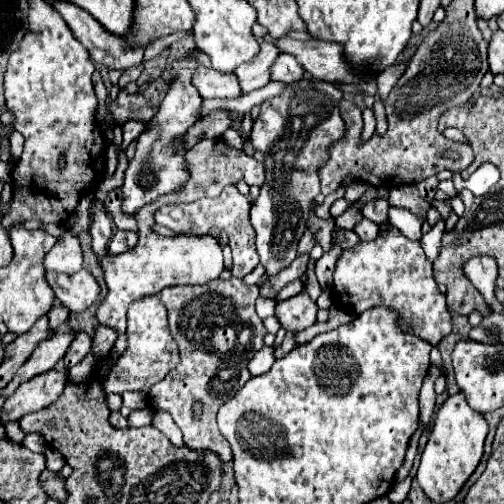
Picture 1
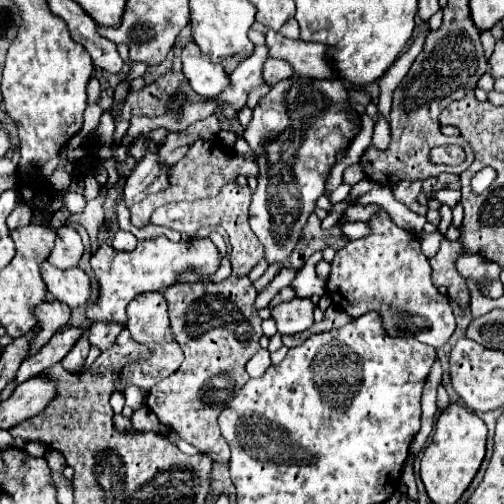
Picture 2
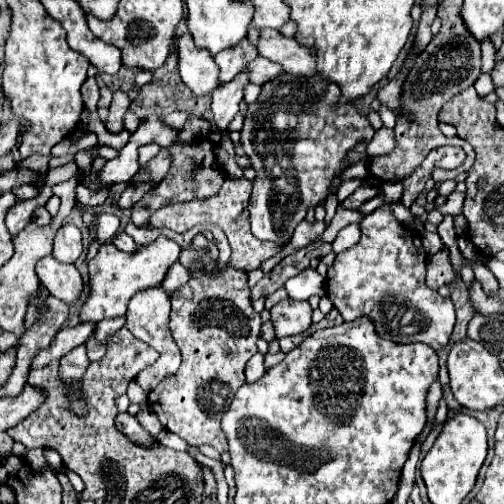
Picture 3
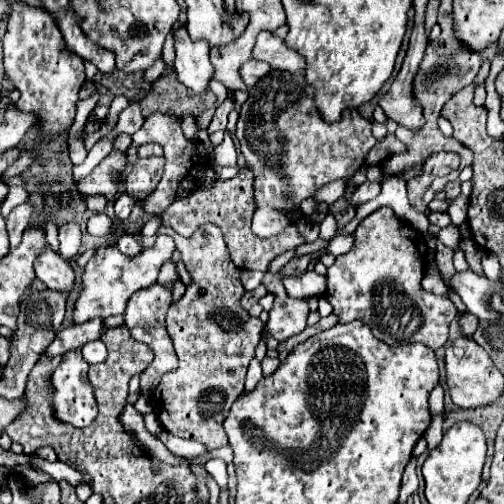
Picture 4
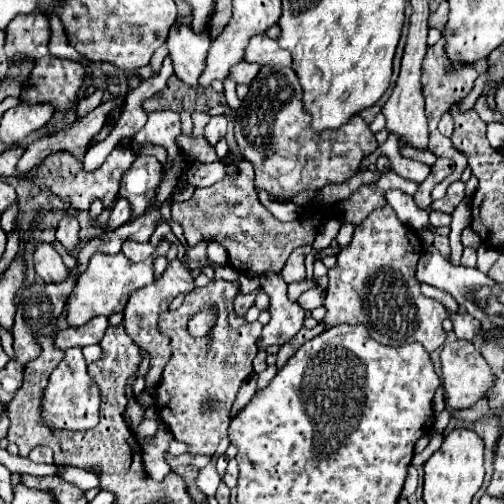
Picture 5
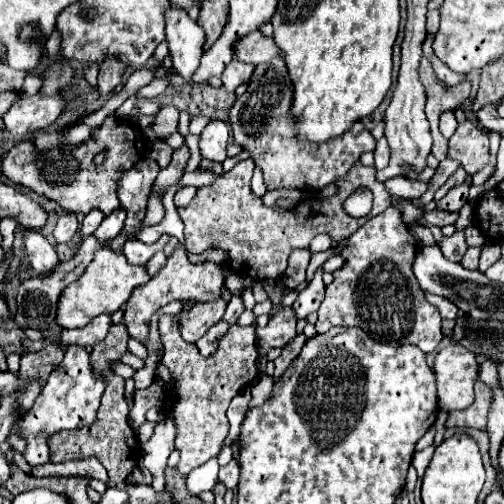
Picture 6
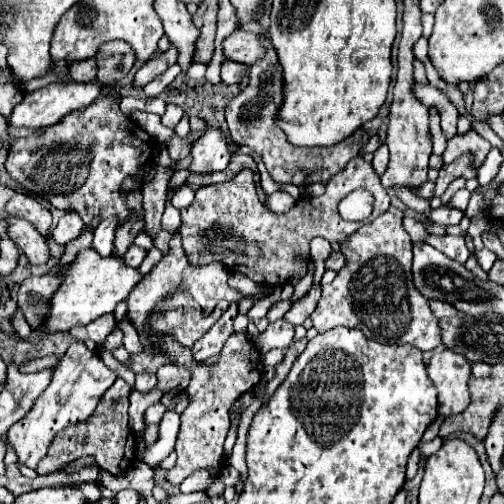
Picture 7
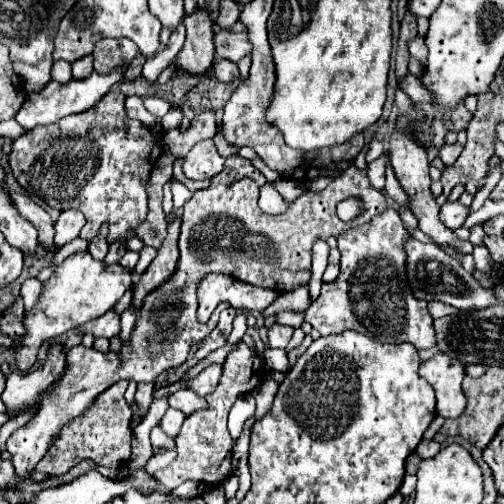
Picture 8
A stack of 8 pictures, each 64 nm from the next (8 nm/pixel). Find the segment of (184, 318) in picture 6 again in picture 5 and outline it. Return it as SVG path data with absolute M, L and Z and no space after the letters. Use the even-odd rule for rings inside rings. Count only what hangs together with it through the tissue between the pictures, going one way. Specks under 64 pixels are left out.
M204 308L204 312L198 312L192 320L188 320L188 332L192 332L192 336L206 336L212 324L216 324L216 310Z

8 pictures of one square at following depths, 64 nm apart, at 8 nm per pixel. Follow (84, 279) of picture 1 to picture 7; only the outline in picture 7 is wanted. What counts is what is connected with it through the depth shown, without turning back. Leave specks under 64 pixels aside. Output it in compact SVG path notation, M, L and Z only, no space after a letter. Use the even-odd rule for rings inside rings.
M8 218L8 236L12 238L12 242L28 256L28 260L32 264L46 264L48 262L48 246L46 240L42 238L40 232L36 232L36 228L20 218Z

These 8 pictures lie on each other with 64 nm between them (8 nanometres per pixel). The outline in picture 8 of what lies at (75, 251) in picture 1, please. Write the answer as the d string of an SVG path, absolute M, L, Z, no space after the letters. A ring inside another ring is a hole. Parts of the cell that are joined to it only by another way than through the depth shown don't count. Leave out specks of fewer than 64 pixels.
M76 210L60 212L60 216L56 220L56 238L54 238L56 244L64 246L66 242L78 238L82 226L84 226L84 214L80 214Z

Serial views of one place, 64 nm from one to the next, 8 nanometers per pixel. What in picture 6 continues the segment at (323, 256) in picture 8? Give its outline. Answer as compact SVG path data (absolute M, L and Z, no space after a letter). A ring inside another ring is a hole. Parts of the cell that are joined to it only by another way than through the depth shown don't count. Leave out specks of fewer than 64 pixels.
M318 234L318 236L310 242L310 252L312 252L312 254L314 254L314 252L324 252L324 250L330 248L330 244L332 244L332 240L330 240L328 234Z

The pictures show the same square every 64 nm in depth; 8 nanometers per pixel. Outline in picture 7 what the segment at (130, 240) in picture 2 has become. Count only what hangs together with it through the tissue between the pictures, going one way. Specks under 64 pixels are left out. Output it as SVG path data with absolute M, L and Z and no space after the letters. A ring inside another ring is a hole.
M132 244L122 258L124 258L124 262L126 262L128 266L140 266L142 260L144 260L144 256L146 256L146 250L142 250L142 248L138 248L138 246Z

